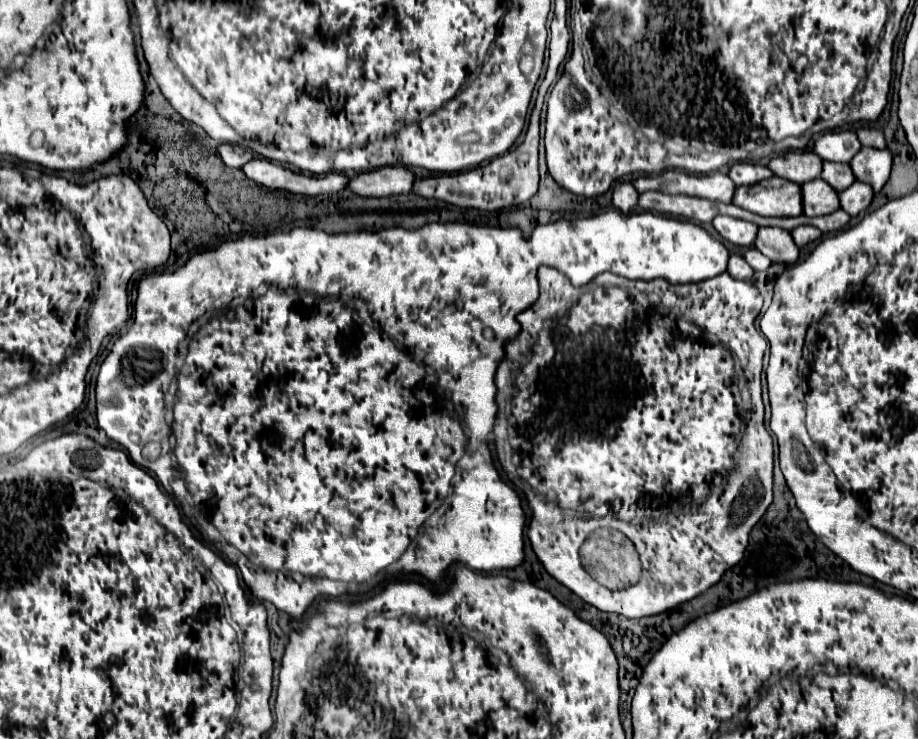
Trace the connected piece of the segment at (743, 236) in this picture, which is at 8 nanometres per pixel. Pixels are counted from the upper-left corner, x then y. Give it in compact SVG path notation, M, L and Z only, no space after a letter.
M716 216L712 224L724 240L728 240L736 246L746 246L746 248L754 244L756 232L760 230L758 224L744 222L744 220L738 220L738 218L730 218L730 216Z

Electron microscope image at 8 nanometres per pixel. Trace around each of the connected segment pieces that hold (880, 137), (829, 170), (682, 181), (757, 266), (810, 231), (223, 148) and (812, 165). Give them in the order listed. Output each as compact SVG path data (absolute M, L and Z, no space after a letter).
M860 128L856 134L858 134L858 140L862 142L862 146L872 146L872 148L886 148L884 134L882 134L880 130L874 130L874 128Z
M824 162L822 168L822 178L836 188L836 192L842 192L844 188L848 188L856 178L852 176L852 168L850 164L838 164L838 162Z
M666 170L658 176L642 176L632 184L638 192L656 190L656 192L668 192L668 194L686 194L686 196L724 202L724 204L730 204L736 192L736 184L732 184L732 180L722 172L698 176L698 174L686 174L680 170Z
M756 248L746 250L744 258L746 258L746 262L748 262L754 270L758 270L758 272L764 272L764 270L768 270L768 268L772 266L772 262L770 262L762 252L758 252Z
M798 226L792 230L792 238L796 240L798 246L806 246L810 242L816 242L822 236L822 232L814 226Z
M220 144L218 152L220 152L224 164L230 168L242 168L248 160L254 160L254 156L248 150L244 150L236 144Z
M790 150L782 156L776 156L768 162L768 168L786 180L792 180L796 184L804 184L810 182L814 178L820 176L820 168L822 168L822 160L810 152L810 150Z

